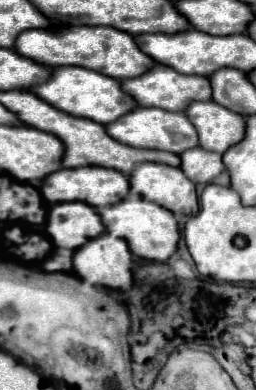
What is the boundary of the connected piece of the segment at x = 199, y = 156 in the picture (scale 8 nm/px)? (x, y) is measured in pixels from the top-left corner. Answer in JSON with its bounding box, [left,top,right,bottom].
[180,147,224,185]

